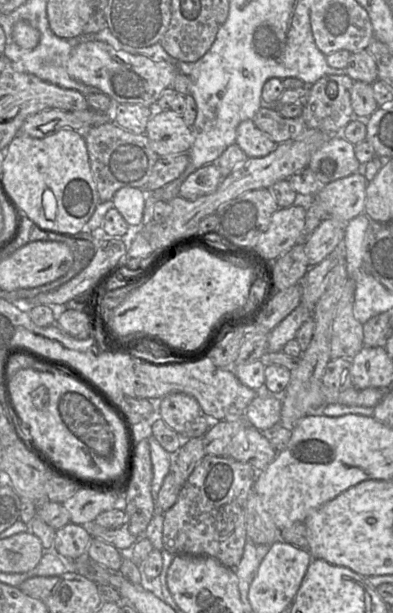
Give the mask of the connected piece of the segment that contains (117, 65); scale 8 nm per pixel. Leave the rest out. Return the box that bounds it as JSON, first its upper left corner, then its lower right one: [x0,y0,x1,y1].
[67,40,178,107]

